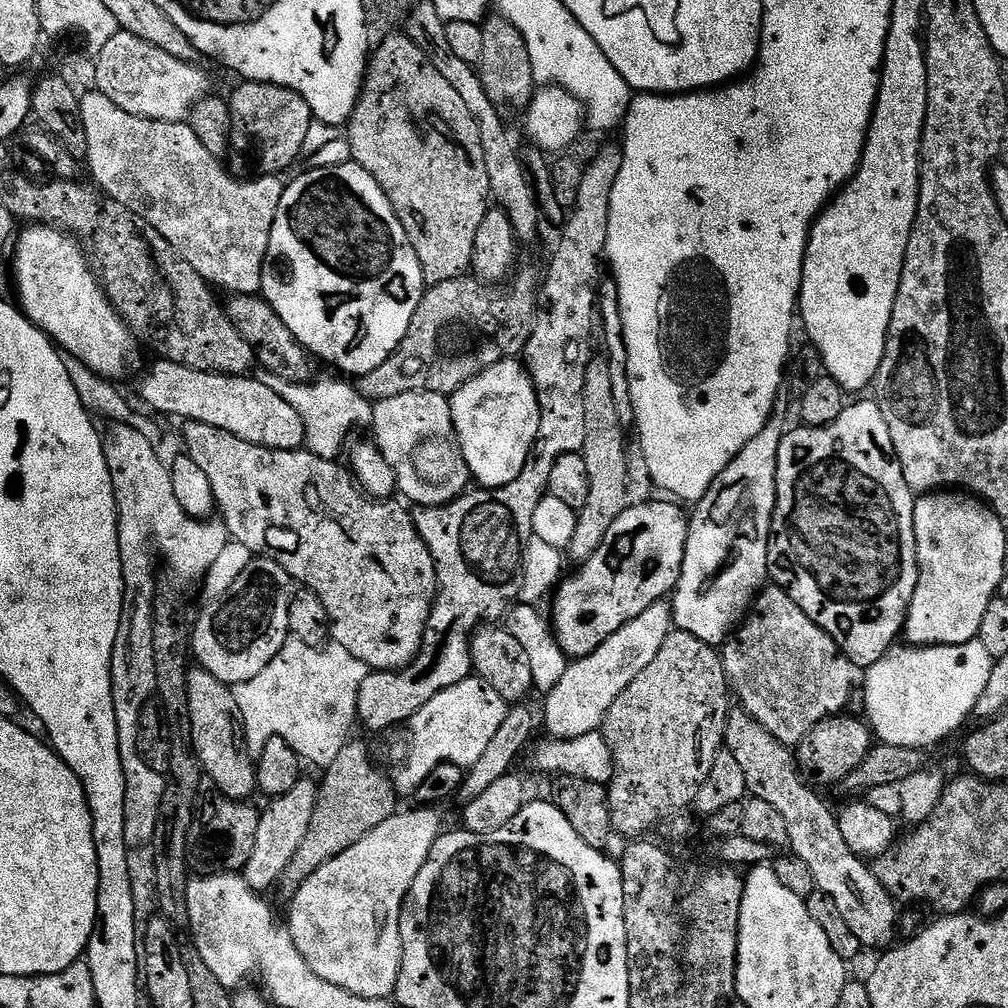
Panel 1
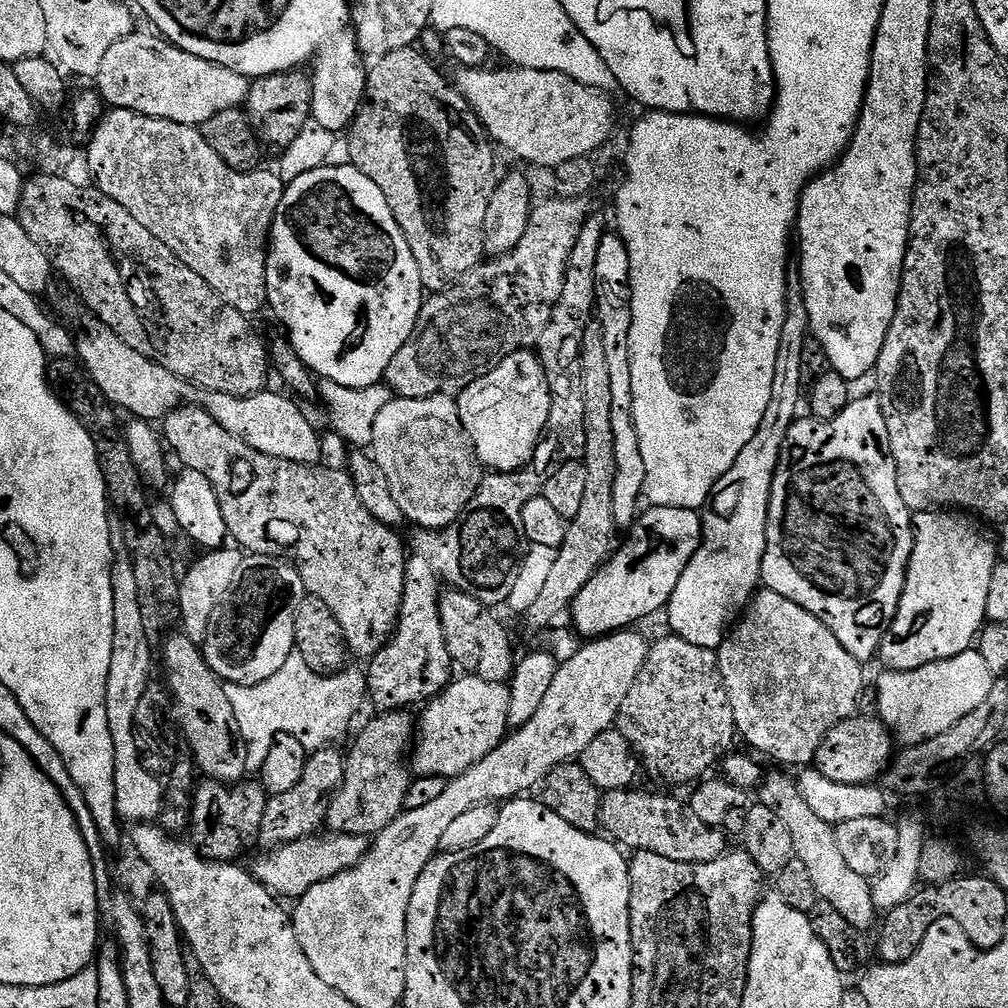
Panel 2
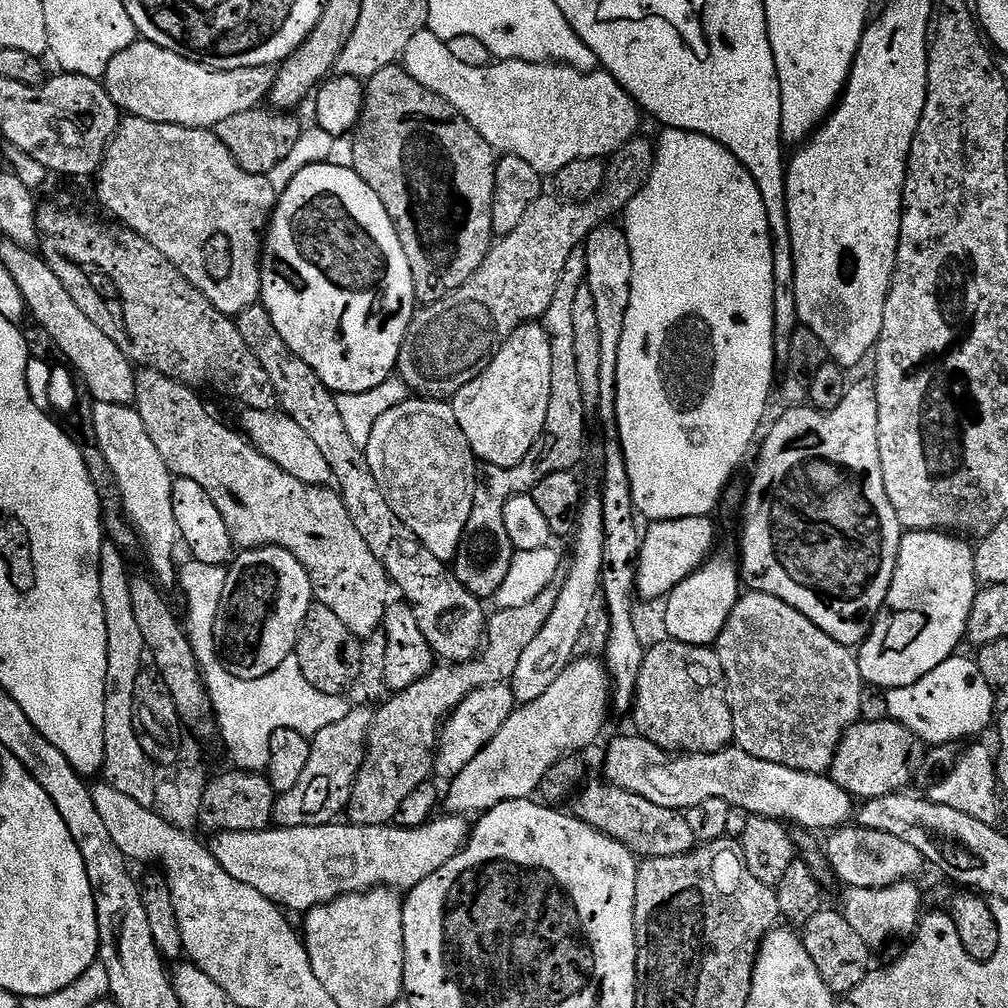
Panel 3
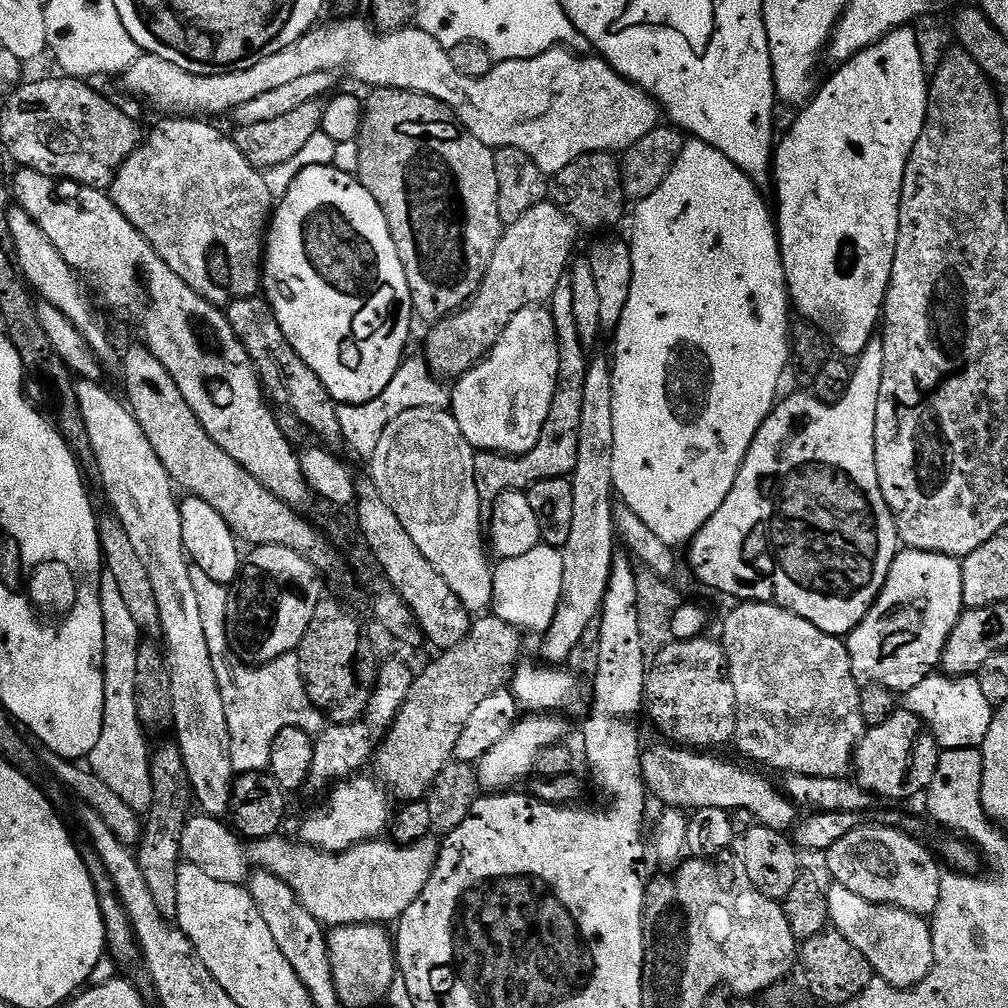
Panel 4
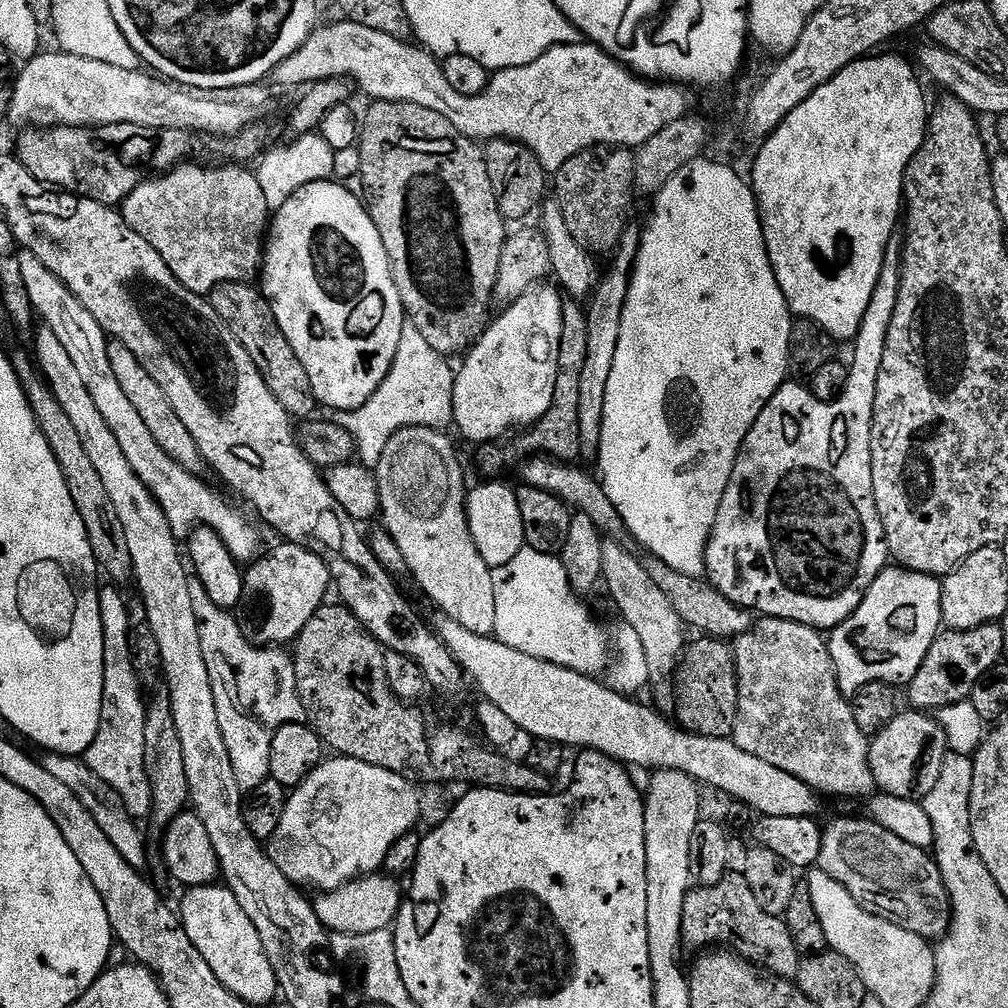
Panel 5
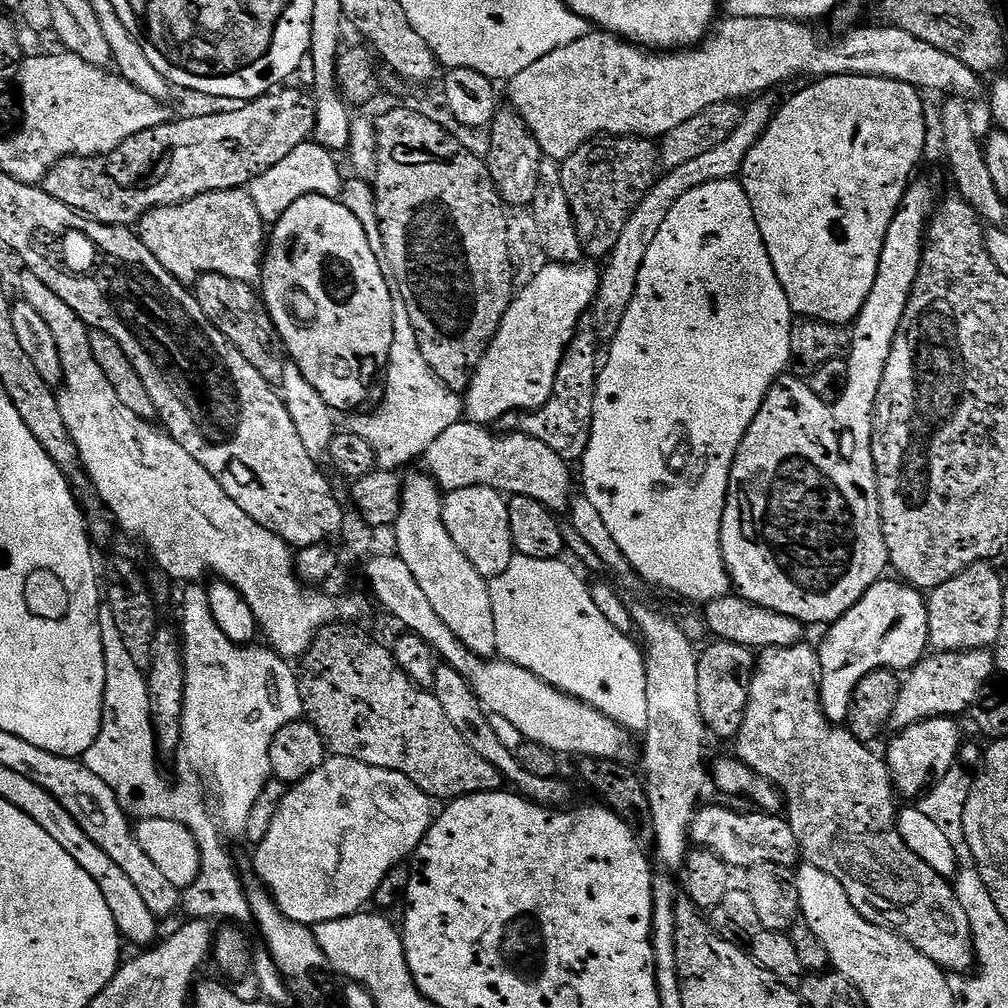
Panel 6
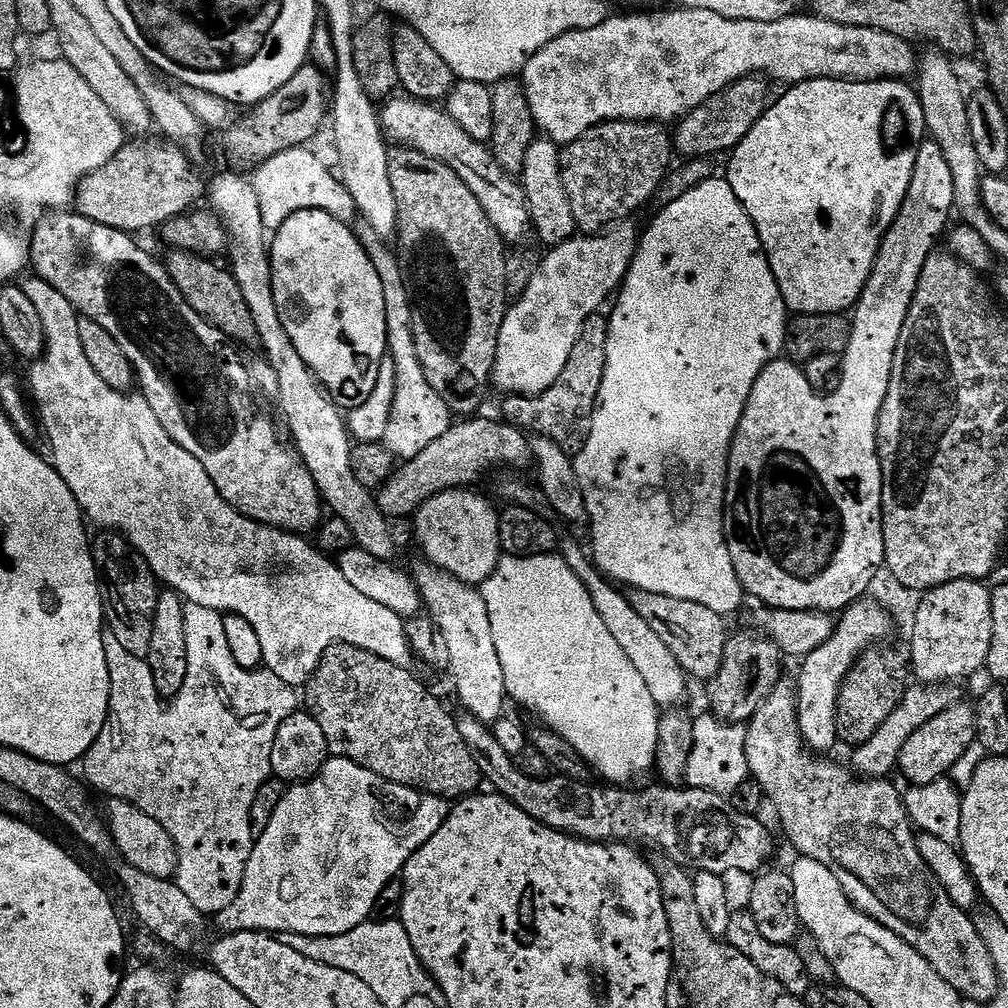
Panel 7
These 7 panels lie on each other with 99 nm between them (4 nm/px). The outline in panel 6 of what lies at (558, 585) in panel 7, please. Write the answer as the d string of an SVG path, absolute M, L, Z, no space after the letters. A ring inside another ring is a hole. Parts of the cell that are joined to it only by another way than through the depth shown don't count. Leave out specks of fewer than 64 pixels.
M517 555L502 575L491 577L497 653L561 691L585 700L629 732L643 733L648 727L646 674L642 670L628 672L628 660L620 656L618 641L584 640L583 630L572 628L572 576L556 572L556 566L556 560Z

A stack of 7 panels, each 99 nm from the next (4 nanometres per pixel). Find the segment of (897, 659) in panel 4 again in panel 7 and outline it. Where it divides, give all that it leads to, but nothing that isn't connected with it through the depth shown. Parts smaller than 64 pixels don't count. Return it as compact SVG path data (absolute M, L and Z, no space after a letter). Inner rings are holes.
M857 602L845 608L839 617L832 637L814 654L803 657L800 668L800 681L795 681L796 717L804 743L813 753L828 754L838 744L838 705L840 687L850 675L852 668L863 652L879 645L892 632L892 616L876 604Z

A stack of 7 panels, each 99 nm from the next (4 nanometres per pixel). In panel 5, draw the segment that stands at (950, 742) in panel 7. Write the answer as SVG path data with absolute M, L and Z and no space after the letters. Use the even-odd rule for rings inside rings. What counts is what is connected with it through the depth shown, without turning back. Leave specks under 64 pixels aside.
M924 710L897 711L890 726L871 737L868 745L872 777L876 788L885 796L923 801L930 790L934 790L934 782L942 774L944 760L950 751L948 735L939 719L932 720Z

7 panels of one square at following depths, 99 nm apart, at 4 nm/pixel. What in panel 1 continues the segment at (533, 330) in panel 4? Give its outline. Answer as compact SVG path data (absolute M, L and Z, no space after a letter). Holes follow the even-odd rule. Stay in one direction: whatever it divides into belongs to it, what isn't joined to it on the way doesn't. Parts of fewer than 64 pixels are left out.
M519 359L490 366L452 393L454 430L471 479L482 488L501 488L518 478L536 445L540 403L528 369Z

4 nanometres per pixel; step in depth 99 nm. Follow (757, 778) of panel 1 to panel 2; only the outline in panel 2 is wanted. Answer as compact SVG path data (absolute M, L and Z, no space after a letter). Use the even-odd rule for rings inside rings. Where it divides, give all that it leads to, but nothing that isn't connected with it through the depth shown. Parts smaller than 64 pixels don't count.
M772 772L763 777L759 785L759 803L764 804L774 814L778 814L778 819L785 824L786 830L790 830L790 842L795 859L806 866L810 874L810 882L814 882L814 890L817 897L823 903L834 906L850 926L861 930L868 930L872 923L877 923L878 909L872 897L872 885L869 877L855 873L850 870L846 858L842 858L842 850L838 850L837 839L835 838L835 827L822 822L810 806L806 806L806 798L802 798L797 781L788 776L783 776L780 772Z

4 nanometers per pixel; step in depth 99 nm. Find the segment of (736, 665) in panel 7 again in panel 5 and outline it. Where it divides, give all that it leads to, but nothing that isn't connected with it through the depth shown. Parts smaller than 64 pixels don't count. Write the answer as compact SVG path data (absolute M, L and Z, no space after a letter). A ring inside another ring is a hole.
M696 638L682 653L678 675L674 680L674 713L679 727L694 732L698 736L710 738L731 737L736 718L740 715L740 691L736 685L736 664L733 649L719 638Z

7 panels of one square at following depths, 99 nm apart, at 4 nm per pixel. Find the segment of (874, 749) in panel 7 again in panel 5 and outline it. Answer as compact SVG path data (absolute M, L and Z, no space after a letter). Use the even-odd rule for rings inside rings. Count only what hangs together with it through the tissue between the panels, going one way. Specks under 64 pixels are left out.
M999 623L983 624L974 630L954 632L941 631L930 646L918 674L907 684L908 700L916 710L943 710L953 704L965 703L971 697L976 683L988 673L995 664L1001 663L1000 656L1006 651Z

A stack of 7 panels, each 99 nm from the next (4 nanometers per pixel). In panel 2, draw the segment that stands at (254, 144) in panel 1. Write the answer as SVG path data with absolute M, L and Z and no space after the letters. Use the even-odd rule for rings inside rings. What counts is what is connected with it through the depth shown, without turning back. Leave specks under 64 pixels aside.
M285 70L273 76L261 76L251 81L246 101L246 115L261 145L283 150L310 123L312 115L312 78L304 70Z

